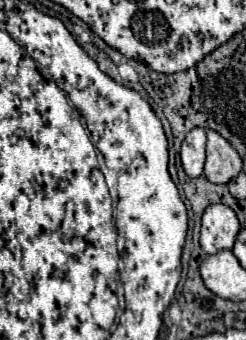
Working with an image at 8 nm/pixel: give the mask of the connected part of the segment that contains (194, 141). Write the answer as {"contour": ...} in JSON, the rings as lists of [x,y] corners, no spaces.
{"contour":[[[204,128],[190,130],[180,150],[184,172],[190,178],[198,178],[204,172],[204,148],[206,148],[206,130]]]}

